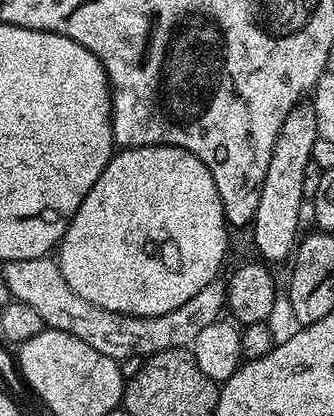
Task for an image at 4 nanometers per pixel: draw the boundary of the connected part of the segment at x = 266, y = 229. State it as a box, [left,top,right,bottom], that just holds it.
[251,102,317,265]

